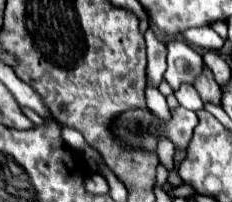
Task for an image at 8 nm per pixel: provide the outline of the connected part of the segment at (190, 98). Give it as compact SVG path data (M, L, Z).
M183 84L177 92L175 92L175 96L177 96L177 102L183 106L183 108L189 108L189 110L201 110L203 108L203 100L199 98L199 94L195 92L195 86L191 86L191 84Z

